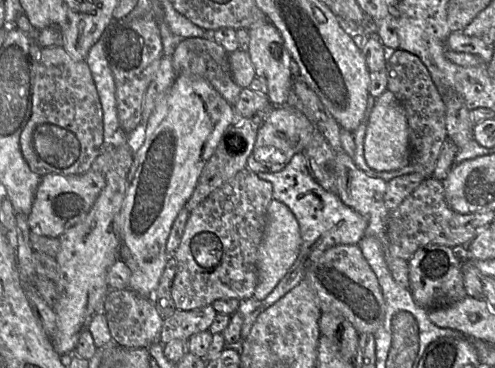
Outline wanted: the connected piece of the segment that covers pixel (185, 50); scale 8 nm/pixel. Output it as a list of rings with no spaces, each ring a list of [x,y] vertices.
[[[210,36],[180,40],[171,60],[176,76],[200,77],[229,105],[237,102],[242,88],[232,80],[228,53]]]

